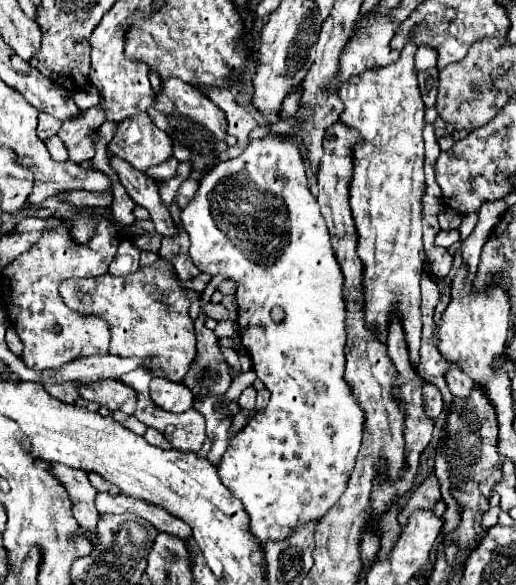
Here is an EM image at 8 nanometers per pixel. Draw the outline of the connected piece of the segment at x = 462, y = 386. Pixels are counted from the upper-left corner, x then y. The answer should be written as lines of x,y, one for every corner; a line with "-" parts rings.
451,365
449,371
447,371
447,387
453,393
453,397
467,401
467,397
471,393
471,389
475,387
475,383
471,381
471,377
467,373
463,373
461,369

